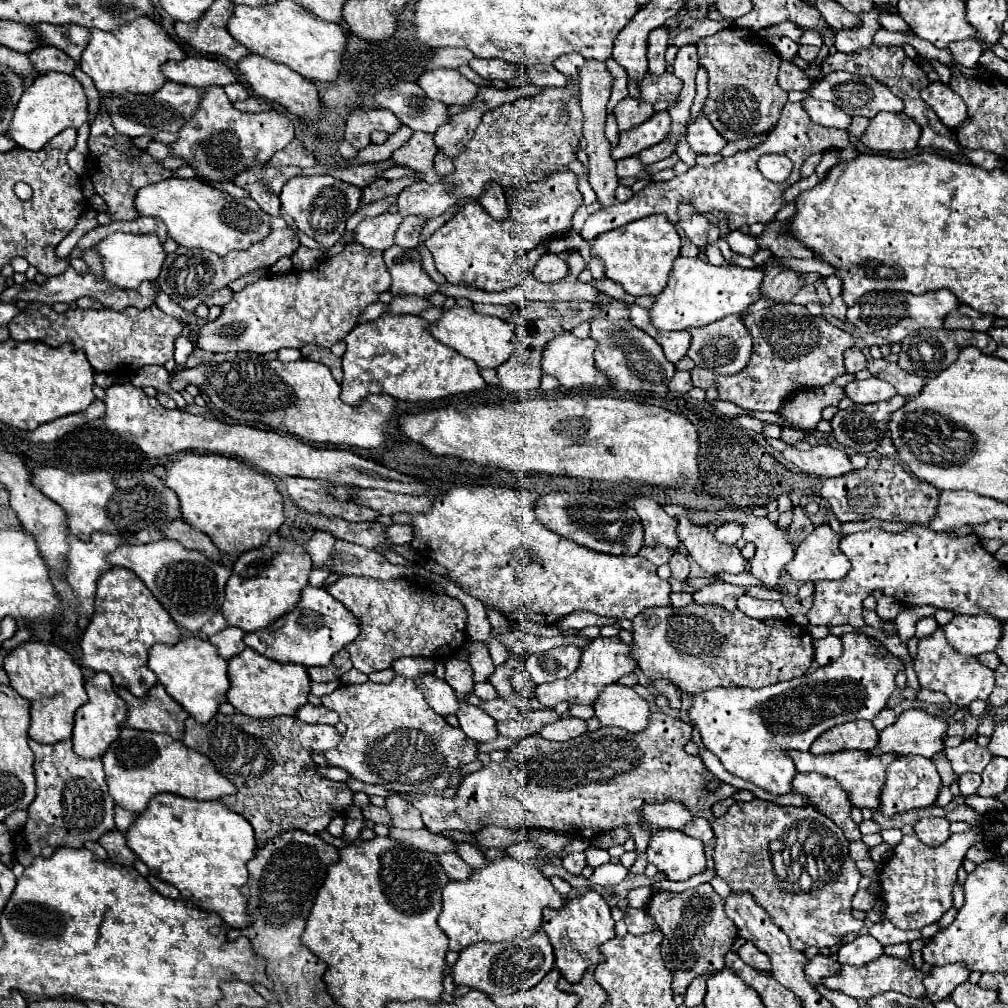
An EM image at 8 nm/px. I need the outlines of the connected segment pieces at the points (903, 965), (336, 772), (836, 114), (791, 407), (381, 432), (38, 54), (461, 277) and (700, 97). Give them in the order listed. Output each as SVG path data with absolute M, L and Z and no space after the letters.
M884 953L884 955L880 955L880 959L874 959L872 963L866 963L862 967L840 965L838 973L828 975L824 979L824 985L828 989L836 989L836 991L842 991L842 993L846 993L850 997L856 997L858 1003L864 1003L864 999L868 999L868 997L872 997L872 995L876 995L880 991L890 991L890 989L920 999L920 997L924 997L922 979L924 979L924 971L922 969L916 969L908 961L898 959L898 957L890 957L890 955Z
M316 765L316 773L330 779L330 781L346 781L348 779L348 773L338 769L338 767L320 767L320 765Z
M806 99L804 107L806 107L810 119L822 127L834 127L834 129L842 129L842 131L848 131L848 127L850 127L852 117L844 115L844 111L840 111L834 103Z
M836 385L822 387L820 393L808 389L798 391L798 395L792 395L782 403L782 409L778 415L792 427L800 429L814 429L816 423L822 419L822 409L828 405L838 405L838 401L844 397L844 389Z
M218 353L208 363L184 369L170 377L174 391L184 391L186 385L198 385L202 397L224 411L228 417L248 423L260 421L290 433L308 443L334 443L360 449L376 449L388 441L388 423L396 407L396 399L374 395L360 407L350 407L340 399L340 385L326 365L298 359L282 363L264 359L256 353Z
M40 47L34 49L28 57L32 57L32 65L40 71L40 75L50 73L50 71L60 71L60 73L72 73L76 63L60 49L56 47Z
M567 171L528 187L518 201L508 199L510 217L504 223L492 221L478 201L464 205L424 243L434 257L436 269L448 283L472 283L484 291L504 291L518 285L524 277L528 251L544 239L562 237L572 227L572 215L583 203L577 182L577 176Z
M700 65L698 67L698 73L696 73L696 99L694 99L694 105L692 105L692 119L696 119L696 115L702 111L702 105L704 105L704 99L708 95L708 77L707 72Z

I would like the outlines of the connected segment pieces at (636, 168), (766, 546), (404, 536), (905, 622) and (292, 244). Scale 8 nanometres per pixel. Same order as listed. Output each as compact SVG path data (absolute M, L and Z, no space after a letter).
M626 157L626 159L618 159L616 161L616 175L622 179L622 177L650 177L646 171L644 171L644 165L640 163L638 157Z
M664 505L664 511L672 517L678 517L678 515L688 515L692 519L692 523L700 525L700 527L708 527L708 525L722 525L722 523L730 523L730 521L736 521L742 525L744 529L744 539L746 541L752 541L756 545L756 555L752 557L752 561L748 561L750 565L750 573L754 577L758 577L766 589L772 589L776 591L778 589L778 581L780 581L780 573L784 569L784 565L794 557L794 545L790 545L784 537L784 531L778 531L776 525L768 519L768 517L754 517L753 514L744 513L744 511L728 511L728 509L720 509L720 511L694 511L694 509L688 509L688 507L682 507L682 505Z
M392 523L386 527L386 541L392 545L406 545L412 541L412 527L410 525L400 525Z
M918 605L918 607L902 607L898 617L894 619L898 635L902 645L908 645L908 641L914 637L914 625L918 619L934 615L938 609L934 605Z
M284 227L284 229L274 229L270 231L268 237L264 237L260 243L250 245L248 249L240 249L240 251L230 251L224 257L218 257L210 251L202 251L202 249L186 249L186 247L178 247L174 253L170 253L162 265L162 273L158 277L160 289L164 293L168 293L176 303L180 303L186 311L194 311L212 291L228 285L234 279L240 279L242 275L262 269L262 267L272 267L280 257L284 255L292 255L298 249L300 241L294 229Z

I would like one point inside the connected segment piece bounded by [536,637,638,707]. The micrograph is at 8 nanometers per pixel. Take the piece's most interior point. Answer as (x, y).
(604, 661)

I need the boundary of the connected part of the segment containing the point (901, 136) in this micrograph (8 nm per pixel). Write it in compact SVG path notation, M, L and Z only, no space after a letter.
M878 113L870 119L862 143L874 151L902 153L912 151L920 139L920 125L906 113Z

